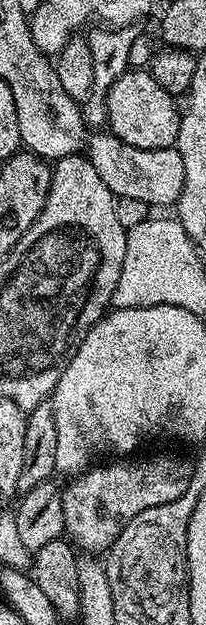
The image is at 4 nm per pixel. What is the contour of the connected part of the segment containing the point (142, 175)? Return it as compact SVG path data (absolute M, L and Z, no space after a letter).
M95 132L87 142L86 157L90 158L93 168L97 168L97 176L109 188L116 198L129 196L133 200L141 200L147 207L171 206L179 201L185 188L185 164L181 164L181 156L175 146L166 146L160 150L142 150L133 148L133 144L125 144L110 132Z

